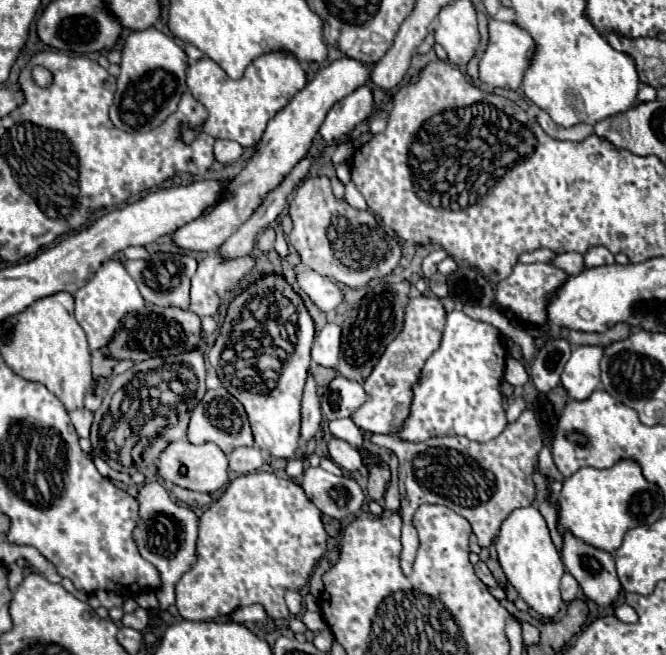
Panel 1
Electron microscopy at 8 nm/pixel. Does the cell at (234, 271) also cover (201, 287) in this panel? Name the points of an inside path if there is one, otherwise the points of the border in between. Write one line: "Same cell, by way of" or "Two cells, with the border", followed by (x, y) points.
Same cell, by way of (218, 280)

